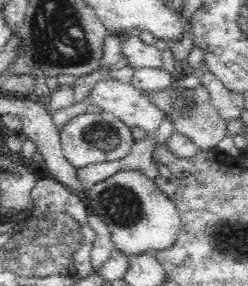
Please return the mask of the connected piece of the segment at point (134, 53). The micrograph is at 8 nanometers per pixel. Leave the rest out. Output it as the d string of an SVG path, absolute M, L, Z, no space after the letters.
M125 31L116 35L121 39L122 55L129 61L131 67L162 68L161 51L154 44L146 44L136 35L128 36Z

